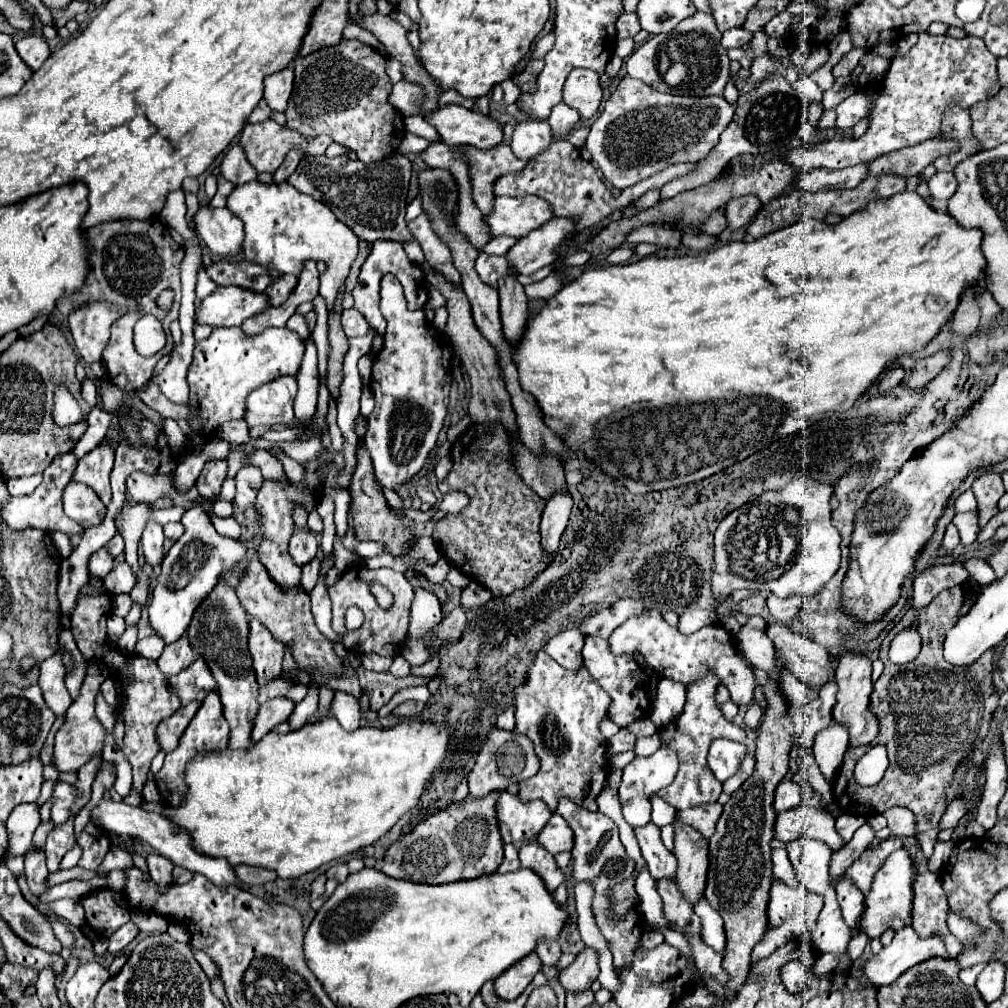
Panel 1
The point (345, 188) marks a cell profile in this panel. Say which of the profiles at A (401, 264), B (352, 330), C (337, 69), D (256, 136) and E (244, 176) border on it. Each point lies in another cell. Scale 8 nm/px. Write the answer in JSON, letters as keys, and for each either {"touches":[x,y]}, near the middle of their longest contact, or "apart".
{"A":{"touches":[389,240]},"B":"apart","C":{"touches":[376,161]},"D":{"touches":[314,155]},"E":"apart"}

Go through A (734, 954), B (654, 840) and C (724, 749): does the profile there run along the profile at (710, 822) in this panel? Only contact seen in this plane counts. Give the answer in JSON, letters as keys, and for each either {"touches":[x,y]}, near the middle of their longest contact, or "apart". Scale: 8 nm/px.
{"A":{"touches":[717,823]},"B":"apart","C":"apart"}

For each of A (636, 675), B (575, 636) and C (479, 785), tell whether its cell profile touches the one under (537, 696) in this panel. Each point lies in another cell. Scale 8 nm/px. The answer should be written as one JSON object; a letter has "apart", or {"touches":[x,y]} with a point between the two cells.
{"A":{"touches":[599,686]},"B":{"touches":[559,663]},"C":{"touches":[534,751]}}

